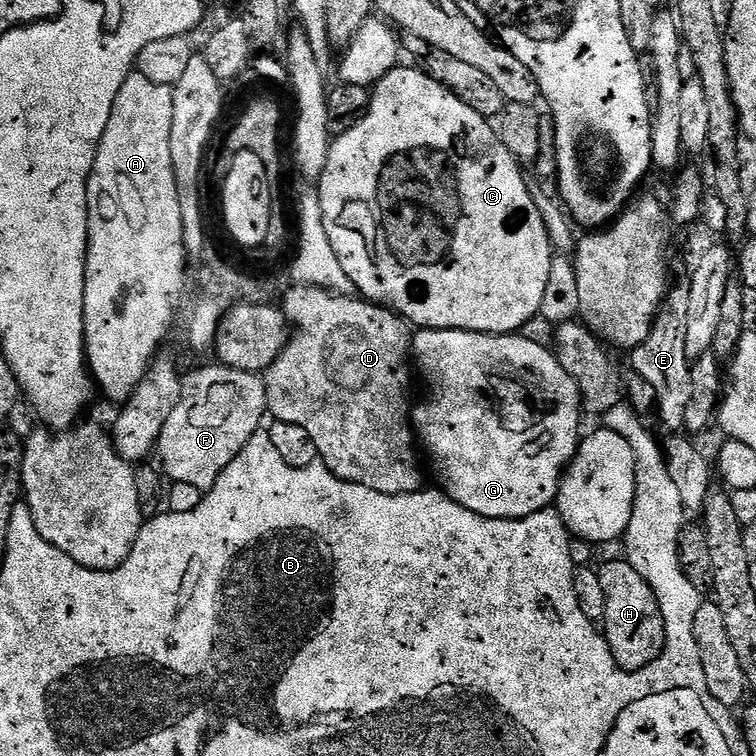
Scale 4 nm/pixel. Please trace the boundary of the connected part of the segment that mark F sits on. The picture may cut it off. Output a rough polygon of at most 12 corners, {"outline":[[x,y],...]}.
{"outline":[[257,373],[183,377],[158,441],[172,484],[202,493],[261,431]]}

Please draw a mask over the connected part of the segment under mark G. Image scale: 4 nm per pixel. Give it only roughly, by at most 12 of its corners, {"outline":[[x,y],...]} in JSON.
{"outline":[[426,328],[412,408],[439,487],[553,507],[580,391],[524,334]]}

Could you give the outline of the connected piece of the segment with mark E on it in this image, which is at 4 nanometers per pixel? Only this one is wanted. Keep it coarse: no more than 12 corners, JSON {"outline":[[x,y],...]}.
{"outline":[[687,279],[671,285],[631,371],[668,430],[690,406]]}

